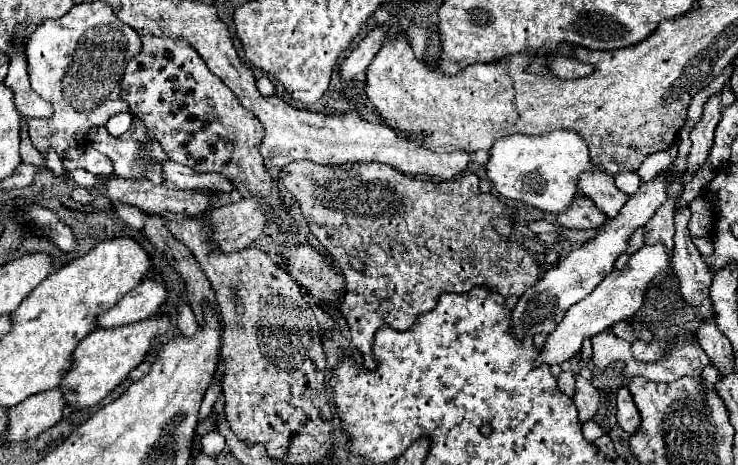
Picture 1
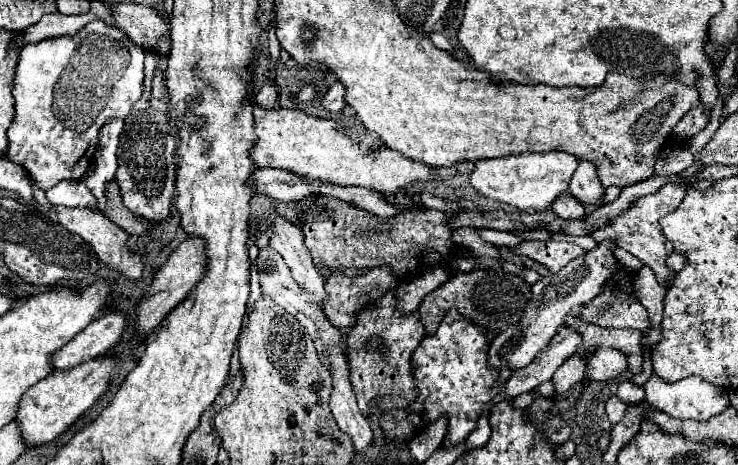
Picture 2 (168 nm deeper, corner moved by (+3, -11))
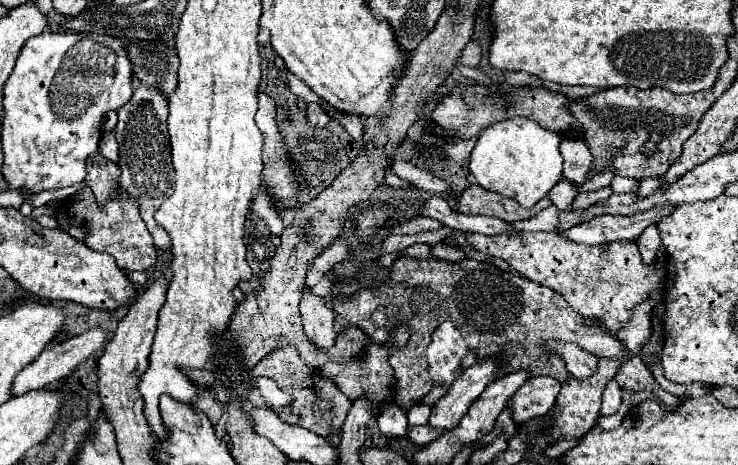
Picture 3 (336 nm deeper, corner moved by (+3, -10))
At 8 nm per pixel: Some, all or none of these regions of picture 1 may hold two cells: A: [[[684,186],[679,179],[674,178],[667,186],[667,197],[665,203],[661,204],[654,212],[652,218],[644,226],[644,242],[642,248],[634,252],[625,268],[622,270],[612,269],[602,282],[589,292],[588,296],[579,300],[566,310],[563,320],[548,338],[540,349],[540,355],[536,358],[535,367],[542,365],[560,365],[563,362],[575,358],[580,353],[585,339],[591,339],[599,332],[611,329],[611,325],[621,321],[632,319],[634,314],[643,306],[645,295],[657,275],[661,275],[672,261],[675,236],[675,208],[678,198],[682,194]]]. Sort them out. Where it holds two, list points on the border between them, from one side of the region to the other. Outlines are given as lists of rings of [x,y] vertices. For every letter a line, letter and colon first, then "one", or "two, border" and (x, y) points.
A: two, border (644, 245), (662, 243), (671, 252)

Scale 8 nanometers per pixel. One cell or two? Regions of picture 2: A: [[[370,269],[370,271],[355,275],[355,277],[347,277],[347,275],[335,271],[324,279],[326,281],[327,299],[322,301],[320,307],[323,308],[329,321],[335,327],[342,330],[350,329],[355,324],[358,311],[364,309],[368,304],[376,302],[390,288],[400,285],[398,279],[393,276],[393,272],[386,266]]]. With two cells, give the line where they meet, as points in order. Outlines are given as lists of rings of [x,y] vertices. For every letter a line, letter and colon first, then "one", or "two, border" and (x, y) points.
A: one

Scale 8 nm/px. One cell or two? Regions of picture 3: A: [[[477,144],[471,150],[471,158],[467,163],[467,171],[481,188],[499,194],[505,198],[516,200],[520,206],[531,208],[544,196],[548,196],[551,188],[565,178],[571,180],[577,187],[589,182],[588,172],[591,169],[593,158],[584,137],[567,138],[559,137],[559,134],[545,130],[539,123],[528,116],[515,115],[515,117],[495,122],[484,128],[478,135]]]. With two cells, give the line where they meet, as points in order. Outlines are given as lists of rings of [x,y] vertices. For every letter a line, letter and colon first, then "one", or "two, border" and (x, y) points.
A: two, border (561, 137), (558, 147), (562, 162), (561, 174), (564, 177)

